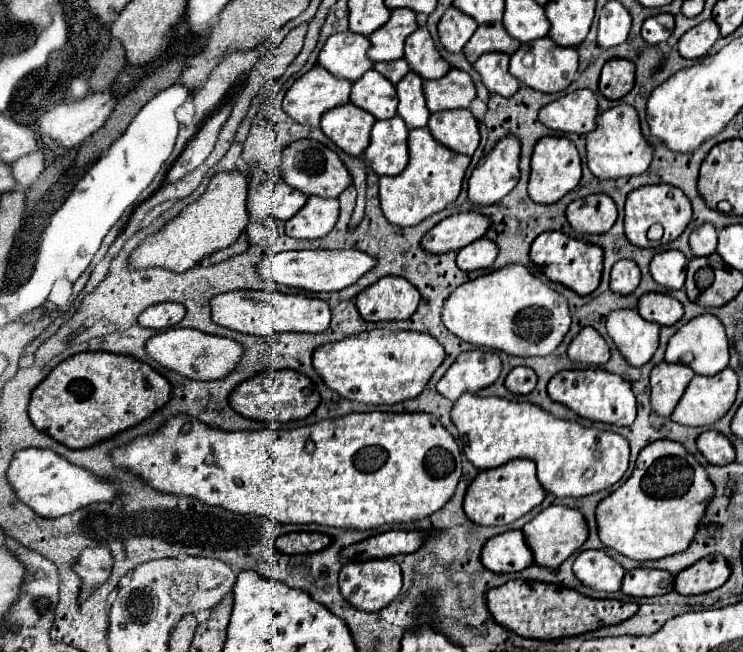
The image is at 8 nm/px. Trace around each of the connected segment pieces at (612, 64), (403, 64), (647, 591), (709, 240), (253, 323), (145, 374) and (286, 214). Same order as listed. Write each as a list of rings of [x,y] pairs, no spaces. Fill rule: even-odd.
[[[611,59],[605,63],[599,79],[599,91],[609,99],[617,101],[633,89],[635,65],[625,59]]]
[[[397,59],[397,61],[387,61],[387,63],[375,63],[375,69],[387,77],[393,85],[397,85],[407,73],[409,73],[409,65],[405,59]]]
[[[633,569],[623,577],[621,591],[631,597],[665,595],[673,587],[673,575],[659,569]]]
[[[705,223],[701,227],[697,227],[691,237],[689,237],[689,245],[695,257],[707,257],[711,253],[715,253],[717,249],[717,231],[713,225]]]
[[[233,291],[211,299],[213,321],[221,327],[247,335],[273,335],[283,331],[321,333],[331,323],[331,309],[323,299],[311,299],[295,293],[279,291]]]
[[[105,351],[79,353],[59,363],[35,387],[29,401],[29,417],[41,433],[71,449],[85,449],[141,423],[167,403],[169,393],[167,379],[137,359]]]
[[[275,183],[273,195],[271,195],[271,215],[275,219],[287,221],[291,219],[307,201],[307,195],[303,195],[301,191],[285,185],[285,183]]]

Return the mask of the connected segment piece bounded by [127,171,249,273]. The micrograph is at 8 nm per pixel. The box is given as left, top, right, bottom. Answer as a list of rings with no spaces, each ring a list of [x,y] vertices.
[[[233,171],[215,175],[199,201],[181,209],[181,213],[175,219],[171,219],[157,233],[145,237],[143,243],[131,251],[127,267],[131,271],[141,267],[163,267],[177,273],[195,267],[205,257],[233,245],[237,237],[245,231],[249,221],[245,199],[247,199],[247,181],[243,173]]]

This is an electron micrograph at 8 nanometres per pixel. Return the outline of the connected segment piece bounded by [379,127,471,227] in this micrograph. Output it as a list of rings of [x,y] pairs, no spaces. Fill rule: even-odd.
[[[427,127],[409,131],[409,163],[403,173],[395,177],[379,179],[379,203],[385,219],[391,225],[411,227],[423,219],[439,213],[449,203],[453,203],[461,191],[465,171],[471,163],[471,157],[453,153],[451,149],[437,143]]]

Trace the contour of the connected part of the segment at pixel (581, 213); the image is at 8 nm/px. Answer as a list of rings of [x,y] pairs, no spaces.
[[[587,195],[569,203],[565,215],[575,233],[607,233],[617,219],[617,207],[607,195]]]

